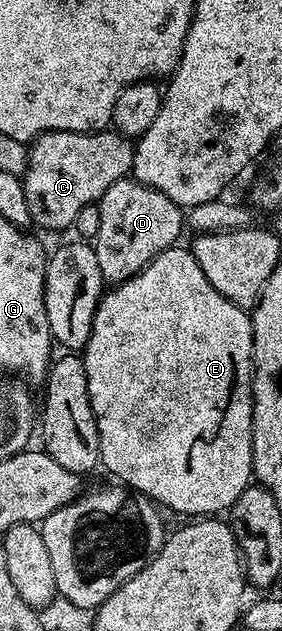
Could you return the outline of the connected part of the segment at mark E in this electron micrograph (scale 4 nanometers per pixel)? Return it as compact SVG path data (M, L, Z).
M173 246L159 252L156 257L151 260L145 268L139 272L134 278L124 280L121 284L109 287L107 291L101 295L100 304L96 308L94 314L94 322L90 330L90 338L88 345L82 350L82 359L84 369L86 370L86 382L88 383L88 393L90 394L90 406L94 410L94 418L98 426L98 438L100 439L100 464L108 467L108 472L112 476L117 476L121 485L127 486L131 491L138 492L142 496L148 497L149 500L157 505L169 508L172 512L181 512L182 515L188 516L184 518L212 518L217 514L224 514L232 507L232 503L238 498L238 494L242 494L242 490L246 490L248 485L253 483L252 474L252 317L245 309L234 306L234 302L230 302L230 298L222 298L222 294L218 294L218 290L214 290L214 286L210 286L206 274L202 274L202 266L198 266L198 258L194 258L194 254L187 247Z

